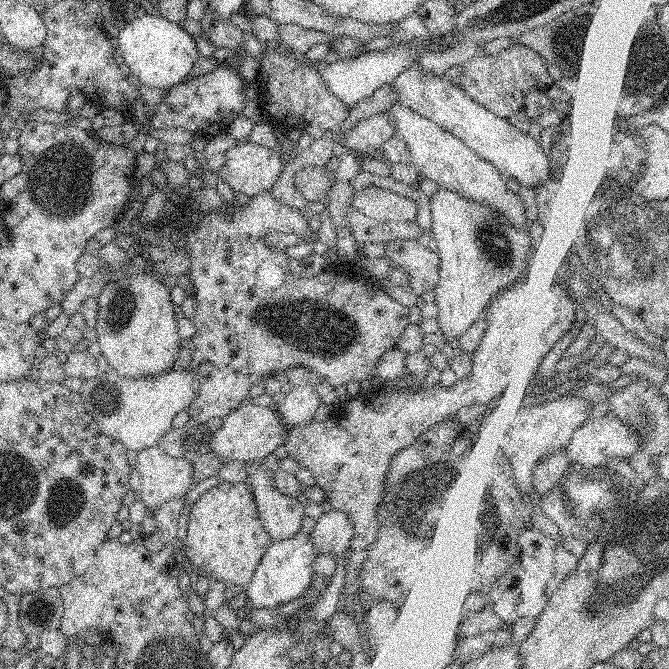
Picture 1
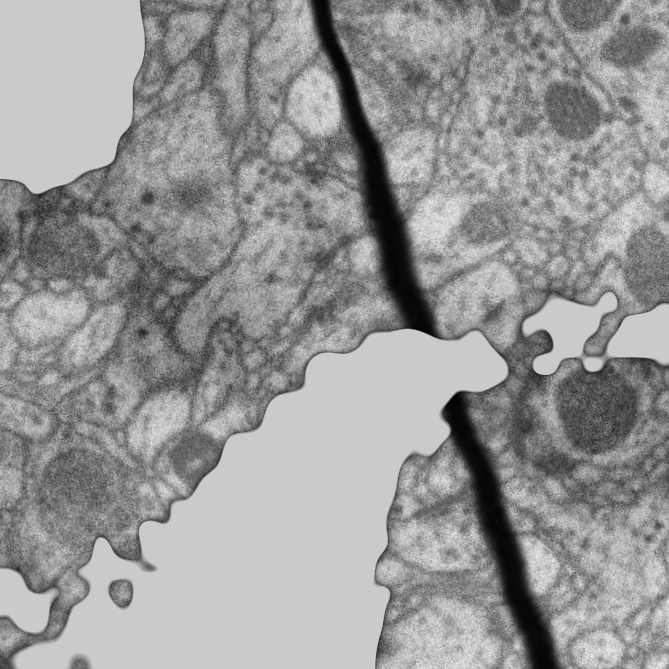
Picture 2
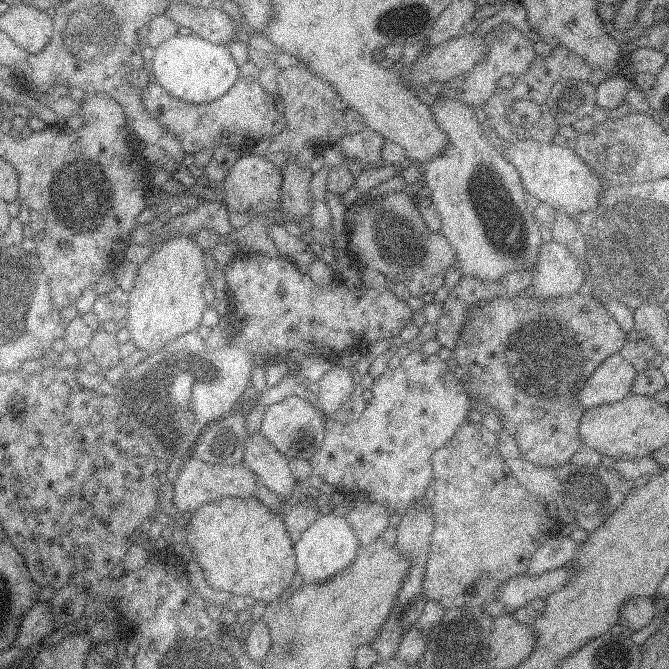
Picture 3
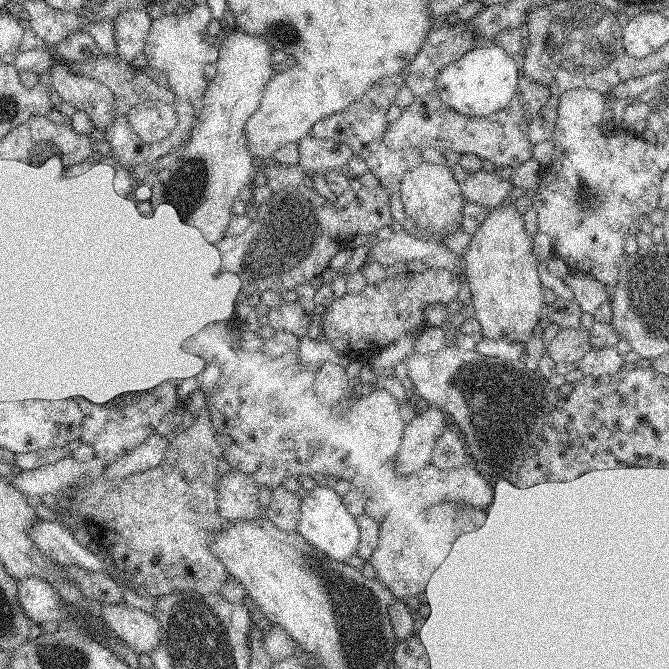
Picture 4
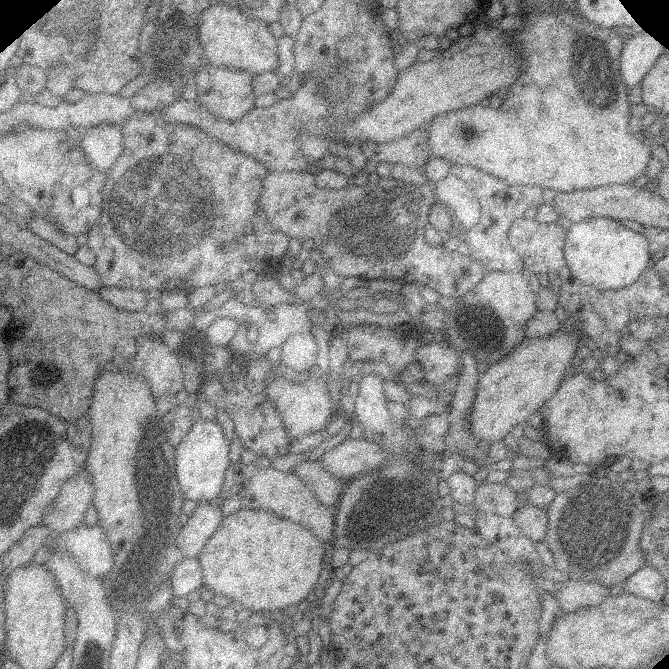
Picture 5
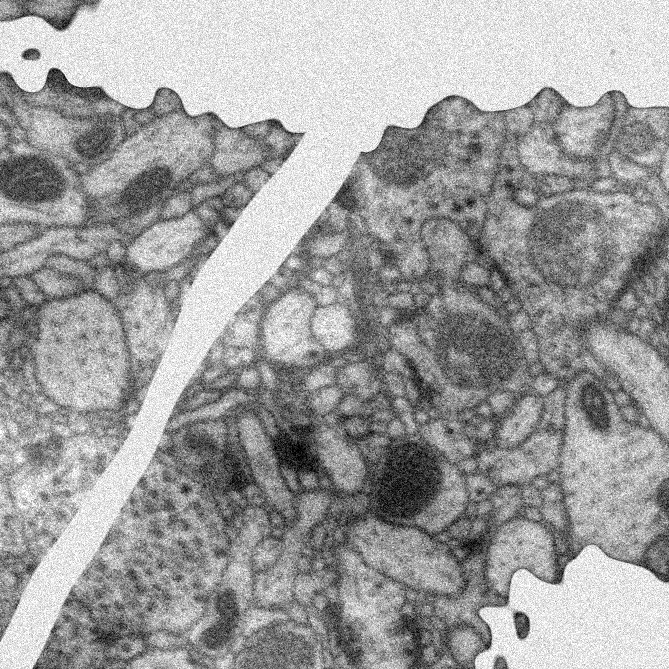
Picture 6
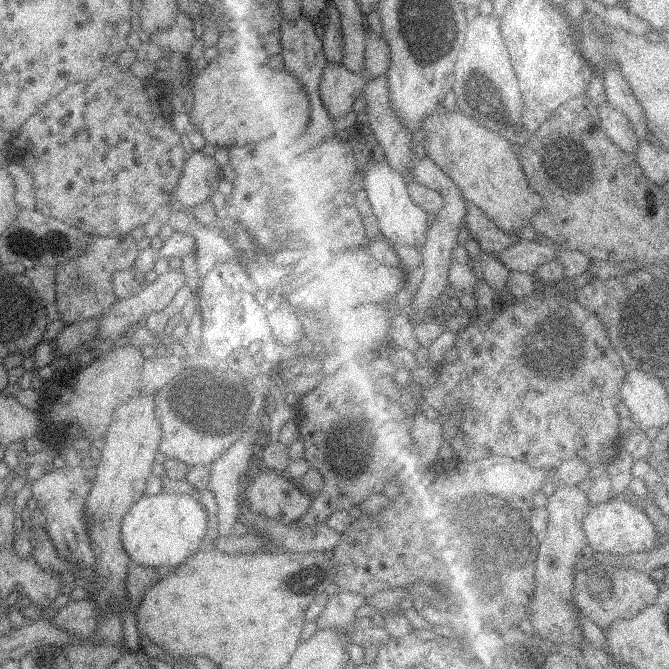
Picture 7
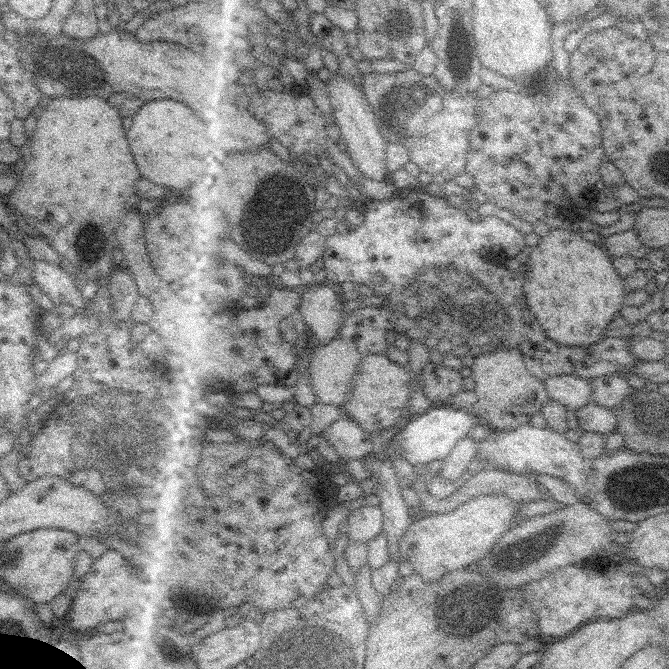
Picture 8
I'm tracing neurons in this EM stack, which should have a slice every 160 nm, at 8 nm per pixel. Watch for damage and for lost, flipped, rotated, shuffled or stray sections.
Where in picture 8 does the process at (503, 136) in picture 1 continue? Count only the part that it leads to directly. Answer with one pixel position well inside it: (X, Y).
(110, 590)

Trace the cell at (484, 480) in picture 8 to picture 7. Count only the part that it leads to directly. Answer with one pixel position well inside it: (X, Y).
(483, 230)

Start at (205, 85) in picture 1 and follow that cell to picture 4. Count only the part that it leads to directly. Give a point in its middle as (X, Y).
(502, 138)

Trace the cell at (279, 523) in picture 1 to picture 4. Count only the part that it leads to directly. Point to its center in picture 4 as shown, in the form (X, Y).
(415, 448)

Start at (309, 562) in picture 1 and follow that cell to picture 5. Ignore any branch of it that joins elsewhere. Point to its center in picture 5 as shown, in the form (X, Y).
(201, 458)

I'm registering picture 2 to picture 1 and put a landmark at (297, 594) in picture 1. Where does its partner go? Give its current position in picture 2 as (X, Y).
(298, 65)

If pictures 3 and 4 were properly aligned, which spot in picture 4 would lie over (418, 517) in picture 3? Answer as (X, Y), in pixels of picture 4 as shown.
(244, 512)

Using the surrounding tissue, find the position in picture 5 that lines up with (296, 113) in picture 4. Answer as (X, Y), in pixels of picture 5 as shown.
(462, 143)

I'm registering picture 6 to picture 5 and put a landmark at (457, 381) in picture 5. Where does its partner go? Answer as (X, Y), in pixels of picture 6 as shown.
(355, 479)

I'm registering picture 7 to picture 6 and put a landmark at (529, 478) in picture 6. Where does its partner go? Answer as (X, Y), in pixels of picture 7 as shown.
(239, 525)

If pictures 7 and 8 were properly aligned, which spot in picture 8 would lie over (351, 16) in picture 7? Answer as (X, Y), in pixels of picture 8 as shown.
(654, 406)

